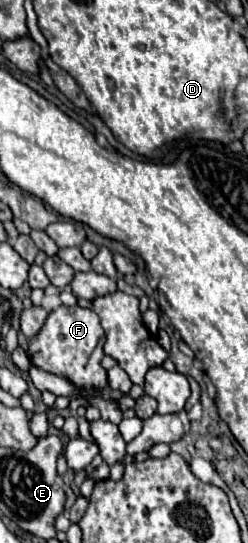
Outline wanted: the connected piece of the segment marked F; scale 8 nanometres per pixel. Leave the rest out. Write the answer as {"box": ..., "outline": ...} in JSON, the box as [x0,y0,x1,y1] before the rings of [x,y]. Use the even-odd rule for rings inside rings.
{"box":[28,306,108,390],"outline":[[[60,306],[54,312],[50,312],[40,332],[30,340],[28,358],[34,366],[40,366],[50,374],[64,376],[84,390],[104,390],[108,388],[108,378],[106,378],[106,370],[100,364],[102,358],[98,358],[98,362],[94,364],[88,364],[86,360],[90,358],[90,354],[94,352],[94,346],[100,342],[102,336],[104,336],[104,330],[100,326],[100,318],[96,312],[80,306],[72,306],[72,308]],[[78,374],[82,374],[82,378],[78,378]]]}

